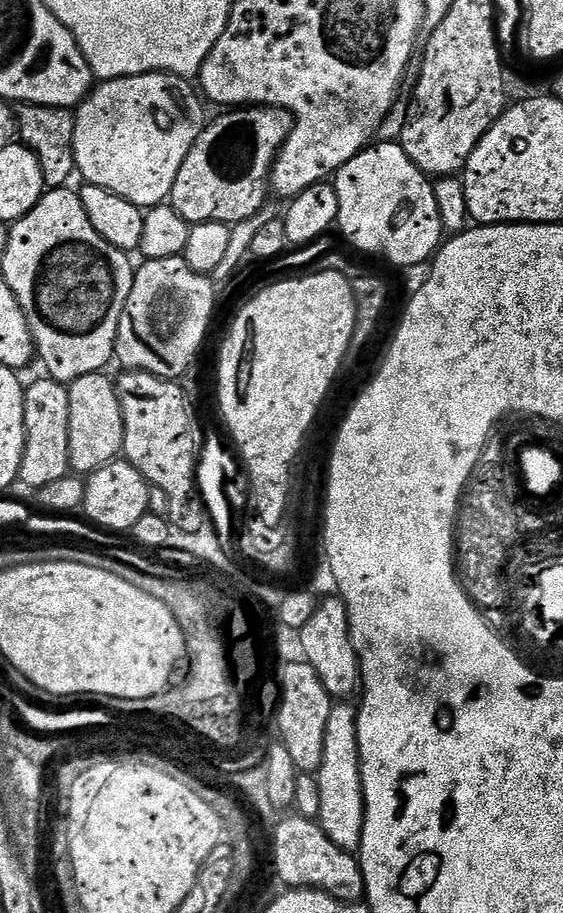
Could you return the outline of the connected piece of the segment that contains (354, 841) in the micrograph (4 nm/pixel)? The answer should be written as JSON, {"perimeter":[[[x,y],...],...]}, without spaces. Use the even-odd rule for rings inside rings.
{"perimeter":[[[333,703],[330,722],[326,722],[322,766],[316,776],[318,790],[322,790],[322,810],[318,817],[320,829],[328,835],[330,842],[334,842],[334,846],[350,853],[355,853],[359,849],[360,835],[364,829],[364,787],[360,781],[356,713],[357,709],[351,703]]]}

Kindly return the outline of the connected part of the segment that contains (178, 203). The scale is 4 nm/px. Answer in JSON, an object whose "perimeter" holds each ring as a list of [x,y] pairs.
{"perimeter":[[[237,106],[219,114],[217,120],[205,123],[172,187],[172,208],[190,225],[218,222],[233,226],[258,214],[269,199],[272,166],[294,123],[285,108]]]}

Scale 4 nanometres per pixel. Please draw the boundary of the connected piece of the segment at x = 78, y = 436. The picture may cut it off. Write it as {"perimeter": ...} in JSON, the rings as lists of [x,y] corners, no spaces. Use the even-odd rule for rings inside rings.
{"perimeter":[[[104,372],[86,374],[68,385],[70,394],[70,462],[76,474],[91,474],[111,464],[124,450],[124,419],[116,381]]]}

